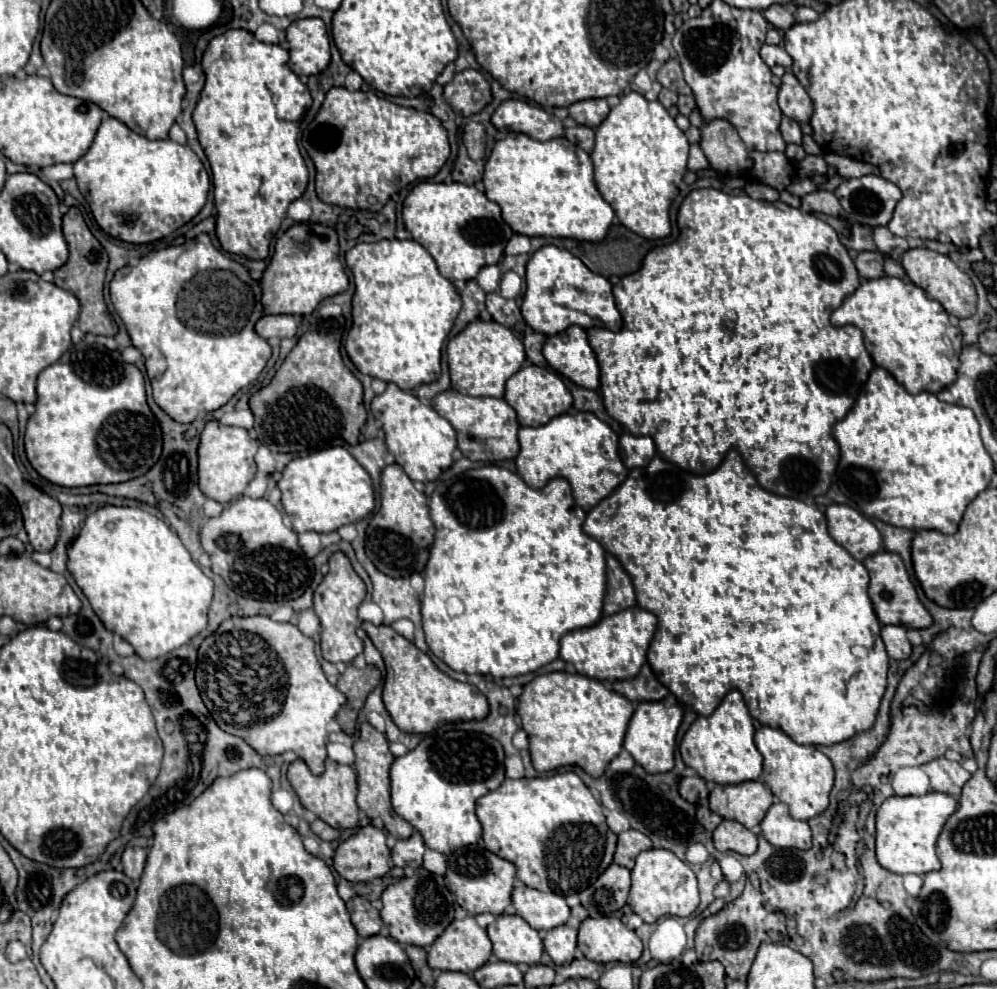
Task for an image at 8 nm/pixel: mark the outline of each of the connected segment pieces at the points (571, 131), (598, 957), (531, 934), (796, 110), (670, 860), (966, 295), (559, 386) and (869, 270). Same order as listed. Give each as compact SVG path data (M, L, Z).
M574 126L574 128L568 128L566 134L564 134L566 140L570 140L572 144L580 146L582 150L586 150L588 154L594 150L594 140L596 140L596 134L592 128L588 126Z
M602 916L602 918L586 918L580 924L578 930L578 948L582 950L582 954L592 960L592 962L624 962L624 964L632 964L642 956L642 940L636 936L636 932L628 930L616 916Z
M500 914L496 916L496 922L490 924L488 936L494 946L494 956L504 962L512 964L540 964L544 944L534 928L520 918L520 916L510 916L510 914Z
M786 72L782 76L778 106L782 108L782 114L788 116L790 120L796 120L798 124L810 122L810 116L814 112L812 98L808 96L808 92L802 88L802 84L796 80L792 72Z
M652 848L652 850L640 852L638 858L636 858L636 866L632 868L632 888L630 888L628 904L632 906L632 910L638 916L642 916L642 920L646 924L654 924L662 916L690 916L698 908L698 884L696 884L696 876L690 870L690 866L686 862L682 862L670 850Z
M916 248L916 250L908 250L902 256L902 266L906 270L906 276L920 288L926 288L928 296L938 300L946 312L950 312L956 318L968 318L976 312L976 288L972 278L960 270L946 254L934 252L930 248Z
M526 364L506 382L504 400L516 410L520 426L542 426L550 422L554 416L566 414L572 408L572 394L564 386L562 378L550 368L540 368L534 364Z
M860 252L854 262L856 262L860 278L876 280L876 278L886 276L886 272L884 272L884 256L880 252Z

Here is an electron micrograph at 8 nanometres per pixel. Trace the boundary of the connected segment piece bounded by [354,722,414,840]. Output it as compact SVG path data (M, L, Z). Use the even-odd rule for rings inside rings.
M362 722L360 724L360 738L358 738L358 744L354 744L354 752L356 752L354 768L358 770L358 800L356 802L358 802L360 810L368 818L380 816L384 820L386 830L392 836L396 836L398 840L400 838L410 838L414 834L414 828L404 818L400 818L392 810L392 804L390 804L390 766L394 762L394 756L392 756L390 748L388 748L386 736L382 732L378 732L372 724Z

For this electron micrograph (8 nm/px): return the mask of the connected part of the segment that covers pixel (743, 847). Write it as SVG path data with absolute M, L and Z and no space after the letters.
M722 820L714 830L714 846L720 852L738 852L750 856L758 848L758 838L740 822Z

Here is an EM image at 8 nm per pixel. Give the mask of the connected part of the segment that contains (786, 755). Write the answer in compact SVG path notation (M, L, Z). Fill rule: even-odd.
M760 726L754 734L754 742L760 754L764 756L762 782L772 790L772 794L780 802L788 804L792 818L810 820L820 816L830 804L830 790L834 786L832 762L816 746L796 744L778 728Z

